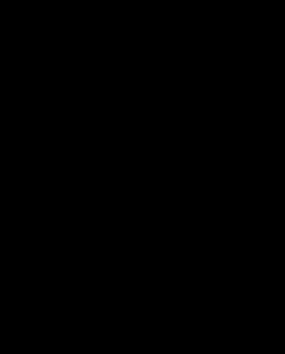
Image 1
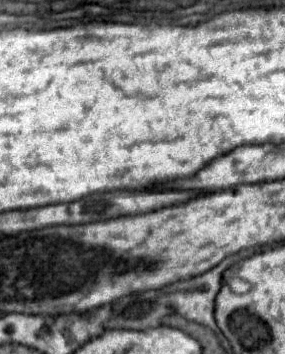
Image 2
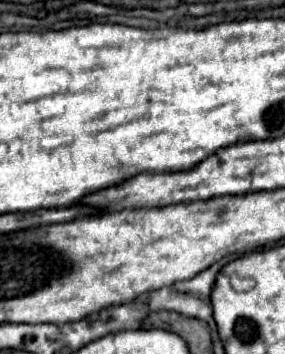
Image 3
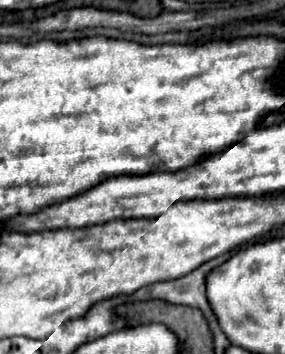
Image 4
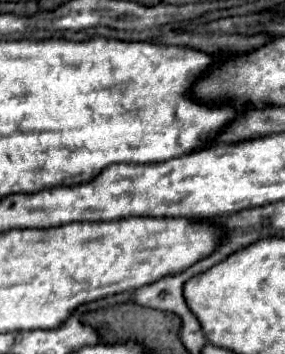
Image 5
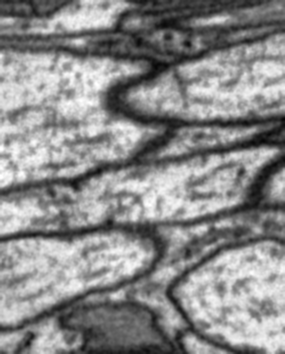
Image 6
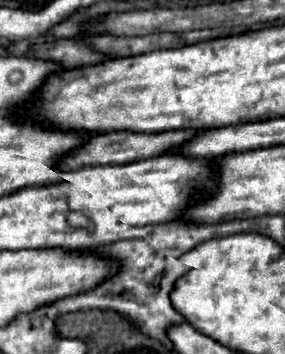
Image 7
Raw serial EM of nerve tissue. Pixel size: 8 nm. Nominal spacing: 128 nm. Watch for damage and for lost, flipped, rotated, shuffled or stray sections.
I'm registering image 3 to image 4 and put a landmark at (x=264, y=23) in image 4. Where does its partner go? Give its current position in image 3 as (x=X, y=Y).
(x=273, y=15)

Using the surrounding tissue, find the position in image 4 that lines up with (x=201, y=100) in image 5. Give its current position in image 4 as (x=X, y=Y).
(x=192, y=108)

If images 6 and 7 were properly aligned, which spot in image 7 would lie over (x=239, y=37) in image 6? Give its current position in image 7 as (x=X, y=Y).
(x=231, y=33)

